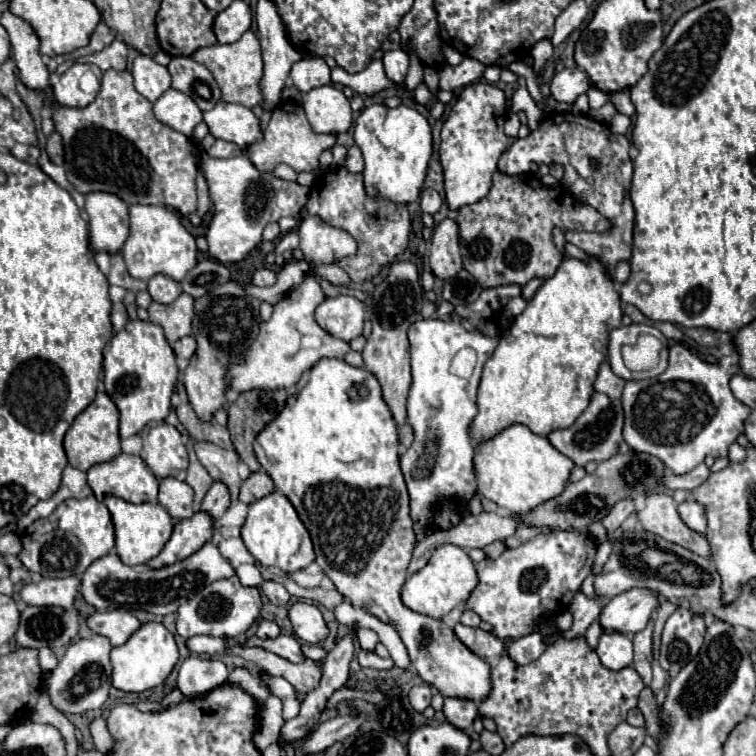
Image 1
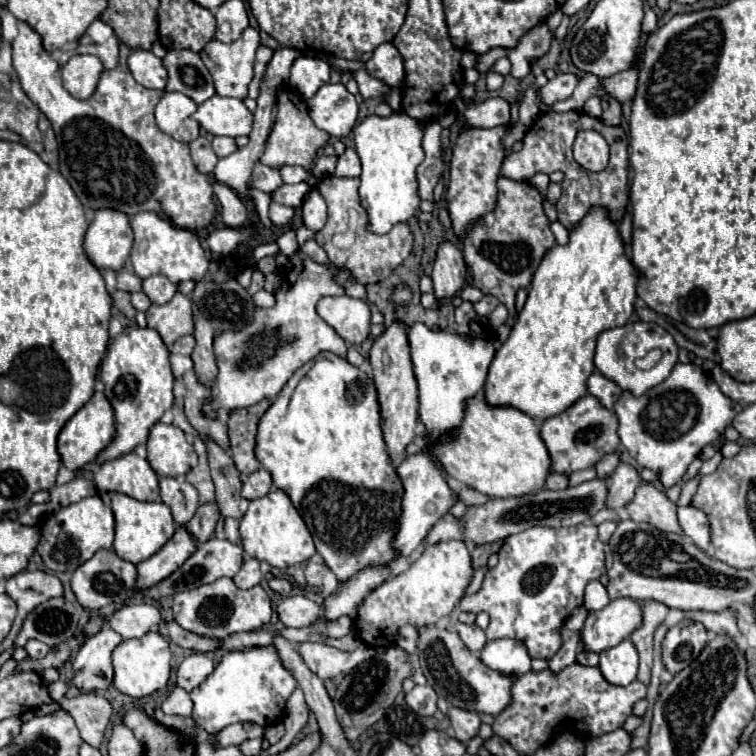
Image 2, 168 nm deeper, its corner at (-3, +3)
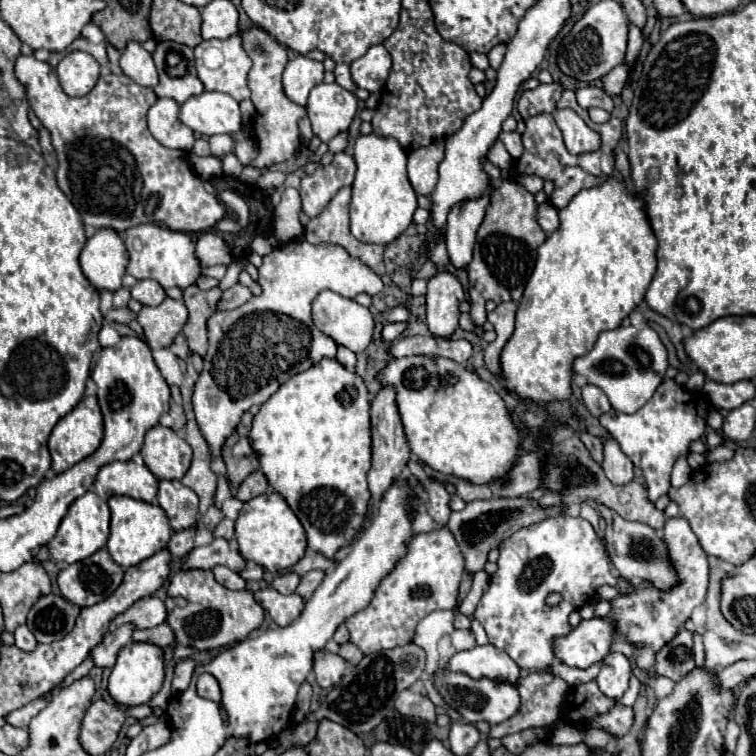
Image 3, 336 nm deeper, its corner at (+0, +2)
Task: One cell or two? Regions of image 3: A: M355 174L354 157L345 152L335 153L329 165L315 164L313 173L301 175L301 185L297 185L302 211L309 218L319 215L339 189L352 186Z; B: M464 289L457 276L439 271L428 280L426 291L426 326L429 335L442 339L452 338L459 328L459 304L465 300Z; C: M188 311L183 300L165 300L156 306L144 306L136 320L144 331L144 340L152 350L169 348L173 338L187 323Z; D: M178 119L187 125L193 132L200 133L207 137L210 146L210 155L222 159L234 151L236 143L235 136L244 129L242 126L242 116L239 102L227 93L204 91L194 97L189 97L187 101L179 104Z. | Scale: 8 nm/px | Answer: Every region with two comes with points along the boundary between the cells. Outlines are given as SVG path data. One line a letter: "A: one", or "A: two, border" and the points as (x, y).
A: one
B: one
C: one
D: two, border (234, 137), (231, 134), (218, 133), (212, 134), (207, 138)

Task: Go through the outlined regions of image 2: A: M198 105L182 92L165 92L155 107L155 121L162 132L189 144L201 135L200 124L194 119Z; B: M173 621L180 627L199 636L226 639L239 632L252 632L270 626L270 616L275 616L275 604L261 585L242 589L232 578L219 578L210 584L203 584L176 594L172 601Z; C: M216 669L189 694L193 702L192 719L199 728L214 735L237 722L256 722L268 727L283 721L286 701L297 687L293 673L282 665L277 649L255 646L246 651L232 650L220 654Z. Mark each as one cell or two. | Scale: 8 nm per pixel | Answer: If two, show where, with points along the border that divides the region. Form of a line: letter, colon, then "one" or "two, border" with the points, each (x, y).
A: one
B: one
C: one

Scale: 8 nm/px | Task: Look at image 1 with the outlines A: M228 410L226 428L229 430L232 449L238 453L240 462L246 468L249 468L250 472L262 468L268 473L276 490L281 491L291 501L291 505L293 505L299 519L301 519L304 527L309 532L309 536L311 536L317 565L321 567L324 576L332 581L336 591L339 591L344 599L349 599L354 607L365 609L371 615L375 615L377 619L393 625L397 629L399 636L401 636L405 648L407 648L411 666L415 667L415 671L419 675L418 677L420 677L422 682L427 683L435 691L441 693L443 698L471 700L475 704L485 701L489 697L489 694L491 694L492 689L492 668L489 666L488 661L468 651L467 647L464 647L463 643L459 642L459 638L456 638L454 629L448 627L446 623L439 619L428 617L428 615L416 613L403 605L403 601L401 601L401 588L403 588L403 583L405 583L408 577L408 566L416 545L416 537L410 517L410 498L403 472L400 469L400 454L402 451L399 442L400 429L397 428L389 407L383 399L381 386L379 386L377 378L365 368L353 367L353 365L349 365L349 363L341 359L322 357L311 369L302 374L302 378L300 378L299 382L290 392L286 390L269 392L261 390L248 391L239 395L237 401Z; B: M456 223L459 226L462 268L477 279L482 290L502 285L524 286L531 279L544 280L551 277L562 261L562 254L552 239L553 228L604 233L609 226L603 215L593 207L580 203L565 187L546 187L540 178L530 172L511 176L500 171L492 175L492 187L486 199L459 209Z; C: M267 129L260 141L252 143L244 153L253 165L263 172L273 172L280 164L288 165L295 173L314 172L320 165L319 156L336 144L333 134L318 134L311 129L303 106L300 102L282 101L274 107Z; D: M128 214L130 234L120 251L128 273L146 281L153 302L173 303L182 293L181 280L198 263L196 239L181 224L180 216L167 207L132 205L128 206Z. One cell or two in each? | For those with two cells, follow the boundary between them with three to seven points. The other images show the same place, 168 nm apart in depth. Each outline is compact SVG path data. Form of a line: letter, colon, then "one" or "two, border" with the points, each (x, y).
A: two, border (289, 392), (280, 411), (254, 438), (253, 451), (260, 467)
B: one
C: one
D: two, border (146, 282), (154, 274), (158, 273), (170, 276), (179, 282)

